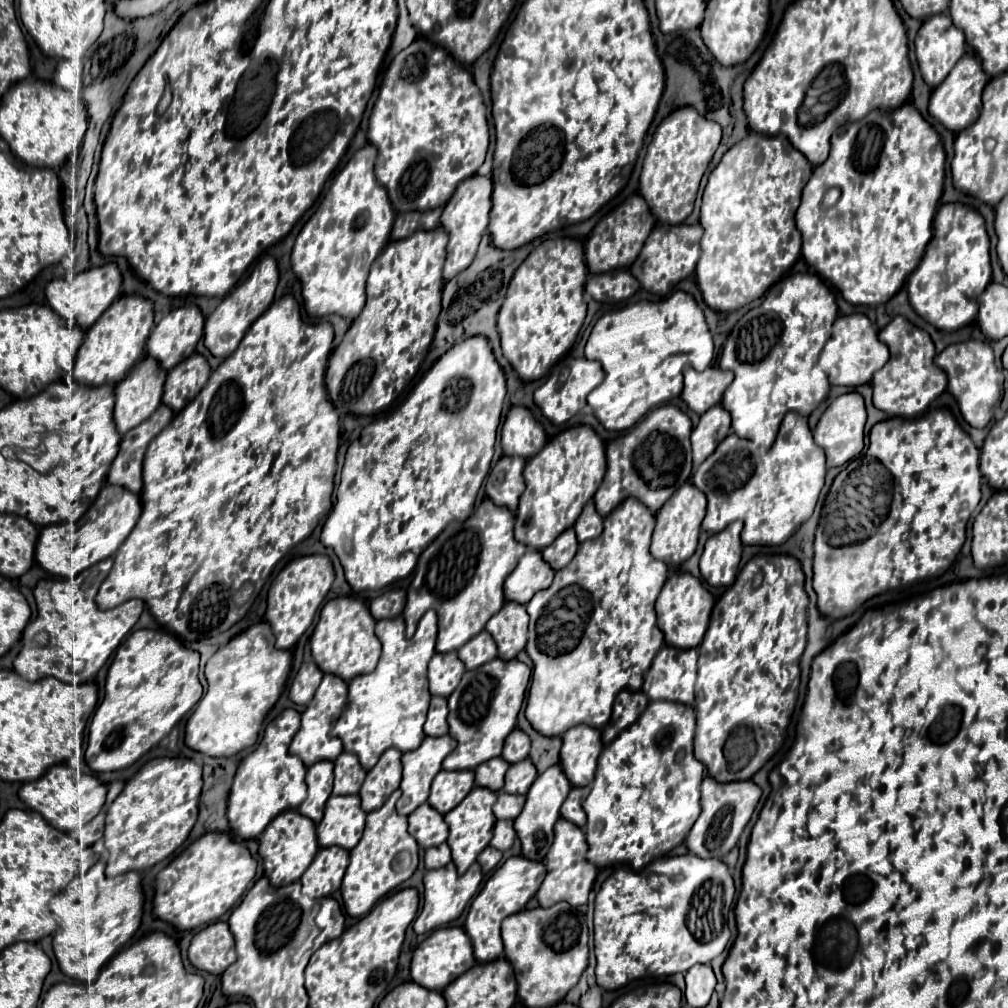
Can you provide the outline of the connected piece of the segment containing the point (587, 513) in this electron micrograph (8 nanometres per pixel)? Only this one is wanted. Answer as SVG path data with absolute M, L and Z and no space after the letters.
M589 501L583 509L583 513L579 515L577 523L575 523L575 533L577 533L577 539L583 543L587 539L595 539L599 537L603 531L603 517L595 511L595 505L593 501Z

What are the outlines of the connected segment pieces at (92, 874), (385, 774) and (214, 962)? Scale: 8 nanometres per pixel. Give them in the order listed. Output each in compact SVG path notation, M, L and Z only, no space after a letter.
M99 859L83 877L75 879L63 893L53 897L49 903L49 909L53 913L53 919L57 921L57 931L53 935L53 951L59 961L61 971L77 981L93 983L101 971L101 967L133 937L133 933L139 929L141 923L141 911L143 911L143 893L141 893L141 879L139 873L131 871L127 875L119 877L105 877L105 861Z
M391 747L381 755L381 759L367 773L367 779L361 785L359 797L363 811L371 813L383 807L383 803L399 787L399 783L401 783L401 751Z
M225 921L207 925L191 941L189 961L195 969L221 975L235 959L235 939Z

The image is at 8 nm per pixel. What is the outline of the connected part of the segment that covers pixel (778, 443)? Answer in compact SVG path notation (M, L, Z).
M791 411L785 415L781 423L773 447L755 461L755 467L697 467L693 483L707 497L707 515L703 519L703 529L709 533L719 533L729 523L741 519L745 523L743 527L745 545L783 545L795 533L795 529L811 517L819 491L823 489L825 483L825 473L827 473L825 451L813 443L807 417Z

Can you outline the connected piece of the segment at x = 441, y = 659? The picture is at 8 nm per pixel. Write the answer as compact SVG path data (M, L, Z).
M457 651L435 653L433 659L429 661L429 671L427 671L431 695L449 697L459 685L463 673L465 673L465 667L457 657Z

